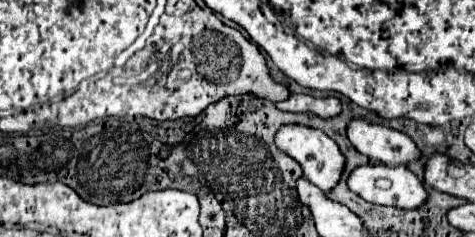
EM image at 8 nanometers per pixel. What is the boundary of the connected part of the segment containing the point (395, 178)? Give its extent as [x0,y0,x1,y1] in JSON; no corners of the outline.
[347,163,427,209]

